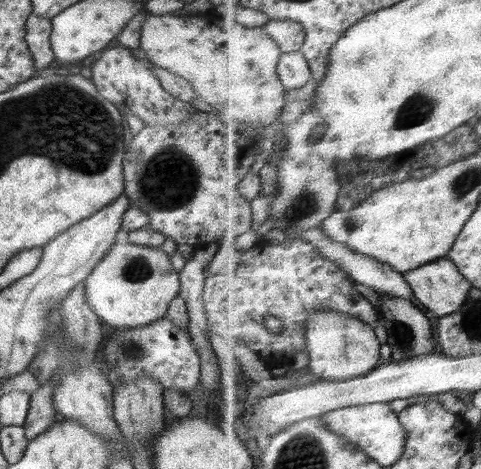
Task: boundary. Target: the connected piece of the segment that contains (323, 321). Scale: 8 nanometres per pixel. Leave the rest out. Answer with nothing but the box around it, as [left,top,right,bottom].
[308,312,382,380]

